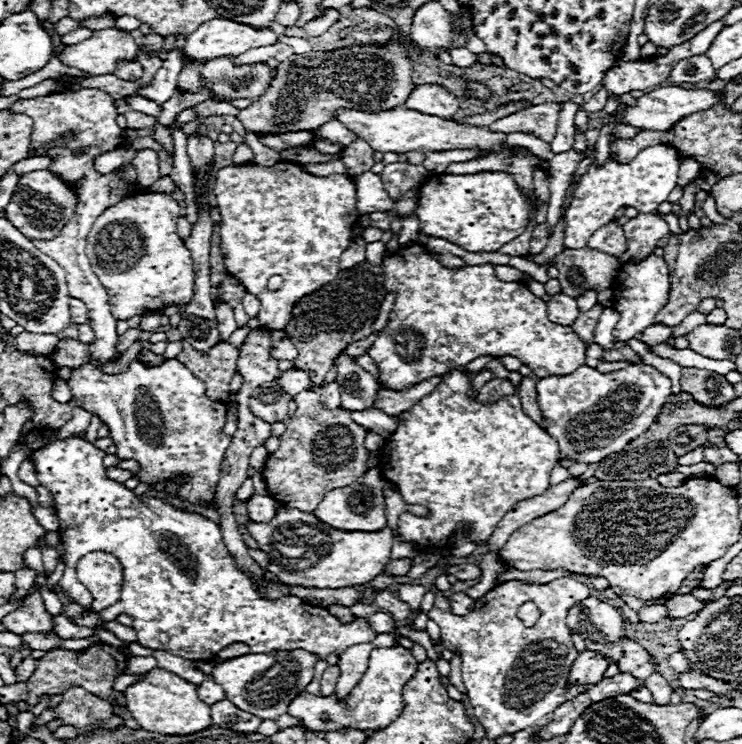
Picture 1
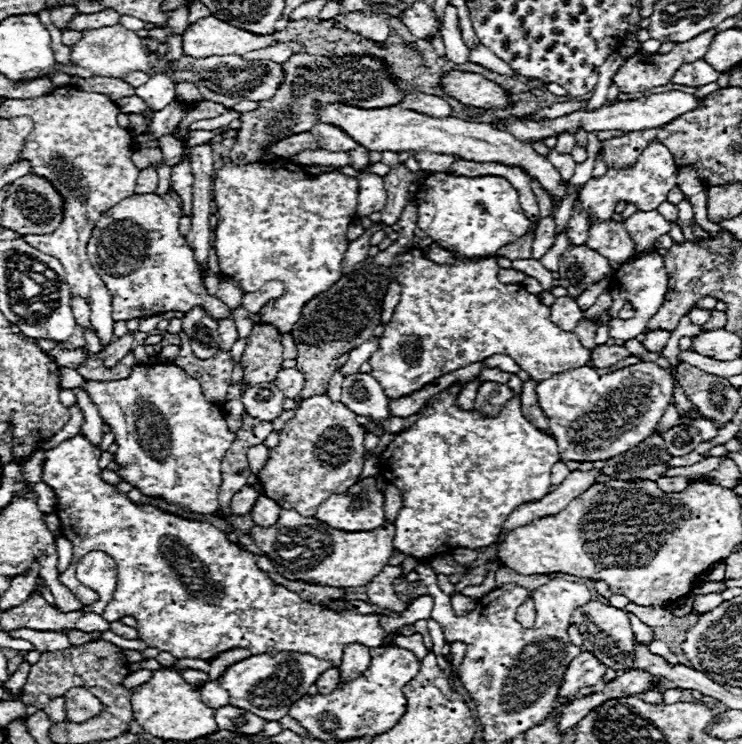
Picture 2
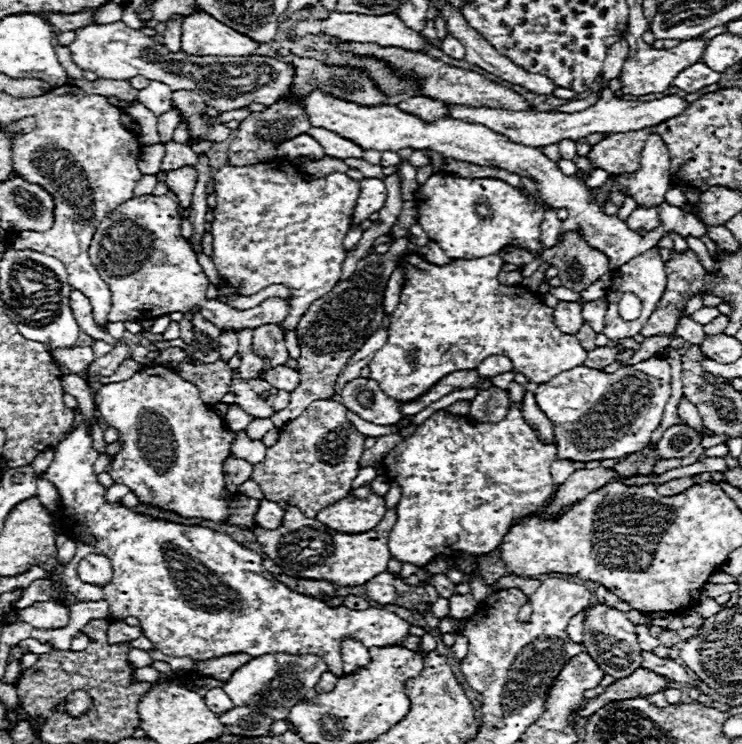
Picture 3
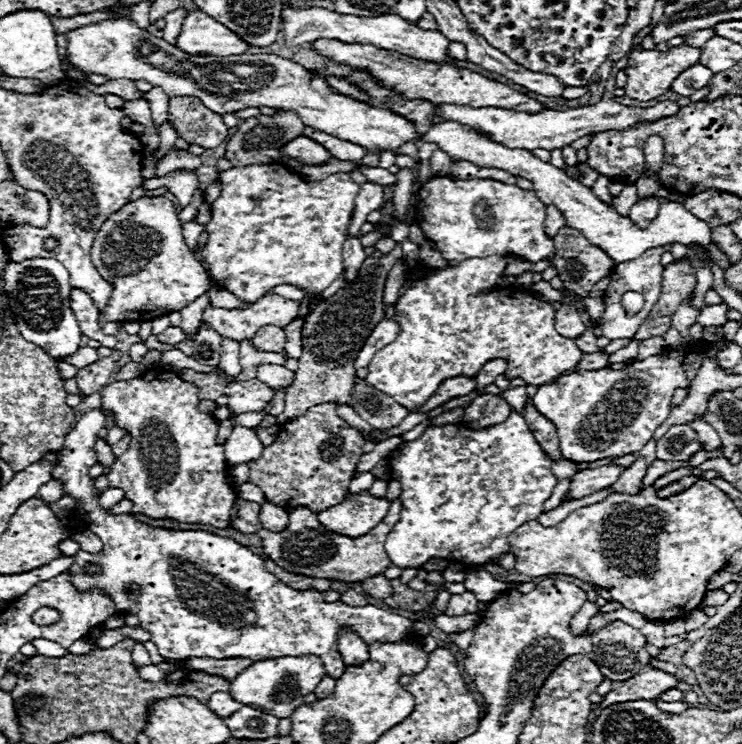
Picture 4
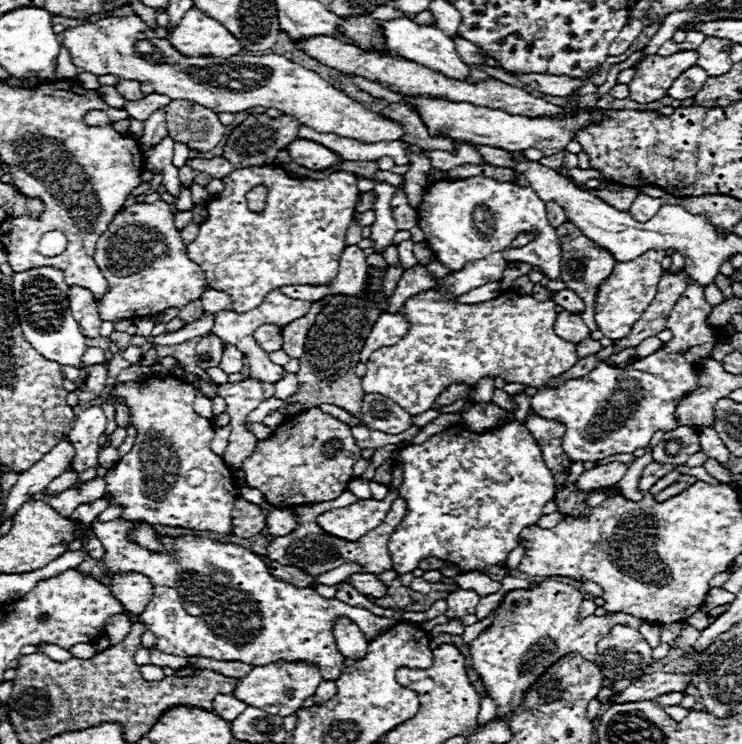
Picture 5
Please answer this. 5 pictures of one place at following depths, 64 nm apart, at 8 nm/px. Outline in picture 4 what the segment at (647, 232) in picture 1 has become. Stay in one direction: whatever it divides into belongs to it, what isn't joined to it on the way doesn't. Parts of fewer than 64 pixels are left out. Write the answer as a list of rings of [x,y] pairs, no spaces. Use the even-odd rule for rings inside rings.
[[[652,198],[652,200],[638,200],[638,202],[632,206],[628,218],[630,218],[636,226],[644,228],[644,226],[648,226],[648,224],[656,218],[658,206],[660,206],[662,201],[663,200],[658,198]]]

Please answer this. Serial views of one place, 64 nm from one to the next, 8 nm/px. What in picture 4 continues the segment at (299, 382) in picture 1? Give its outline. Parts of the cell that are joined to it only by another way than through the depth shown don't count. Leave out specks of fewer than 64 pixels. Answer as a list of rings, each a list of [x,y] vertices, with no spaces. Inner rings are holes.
[[[266,364],[266,366],[258,368],[256,378],[260,378],[260,382],[266,382],[272,388],[288,388],[294,382],[294,372],[284,366],[278,366],[278,364],[274,364],[274,366]]]

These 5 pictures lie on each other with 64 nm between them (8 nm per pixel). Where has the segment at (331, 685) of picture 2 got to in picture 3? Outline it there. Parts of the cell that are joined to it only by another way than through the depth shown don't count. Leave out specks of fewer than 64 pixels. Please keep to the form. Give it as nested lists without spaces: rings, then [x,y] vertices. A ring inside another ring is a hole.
[[[324,672],[322,676],[320,676],[320,682],[314,686],[314,690],[318,692],[318,694],[324,694],[324,692],[330,692],[334,686],[336,686],[336,674],[332,674],[332,672]]]

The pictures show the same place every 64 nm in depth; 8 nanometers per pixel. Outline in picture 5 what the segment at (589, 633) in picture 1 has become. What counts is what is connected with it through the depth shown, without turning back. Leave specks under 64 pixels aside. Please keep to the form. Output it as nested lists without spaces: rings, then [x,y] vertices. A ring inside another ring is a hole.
[[[616,624],[610,634],[598,642],[596,664],[604,678],[634,680],[642,676],[652,662],[652,648],[634,628]]]

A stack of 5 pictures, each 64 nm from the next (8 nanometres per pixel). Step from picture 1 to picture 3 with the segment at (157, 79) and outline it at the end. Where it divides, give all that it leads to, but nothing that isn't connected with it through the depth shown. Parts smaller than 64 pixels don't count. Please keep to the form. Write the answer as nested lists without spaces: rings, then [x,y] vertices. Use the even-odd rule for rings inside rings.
[[[168,20],[166,22],[166,32],[164,32],[164,44],[168,46],[168,50],[172,52],[180,52],[180,36],[182,36],[182,22],[178,20]],[[150,82],[146,88],[138,90],[138,102],[160,116],[172,108],[172,90],[164,86],[164,82]]]

